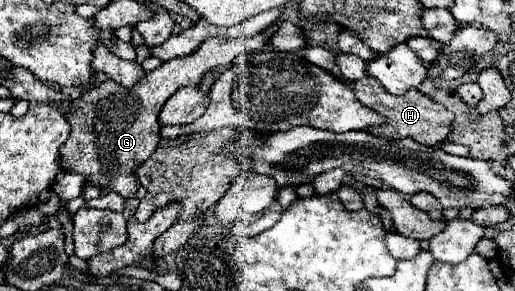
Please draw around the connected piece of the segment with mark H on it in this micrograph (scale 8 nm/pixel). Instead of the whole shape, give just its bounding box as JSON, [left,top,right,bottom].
[353,77,455,147]

